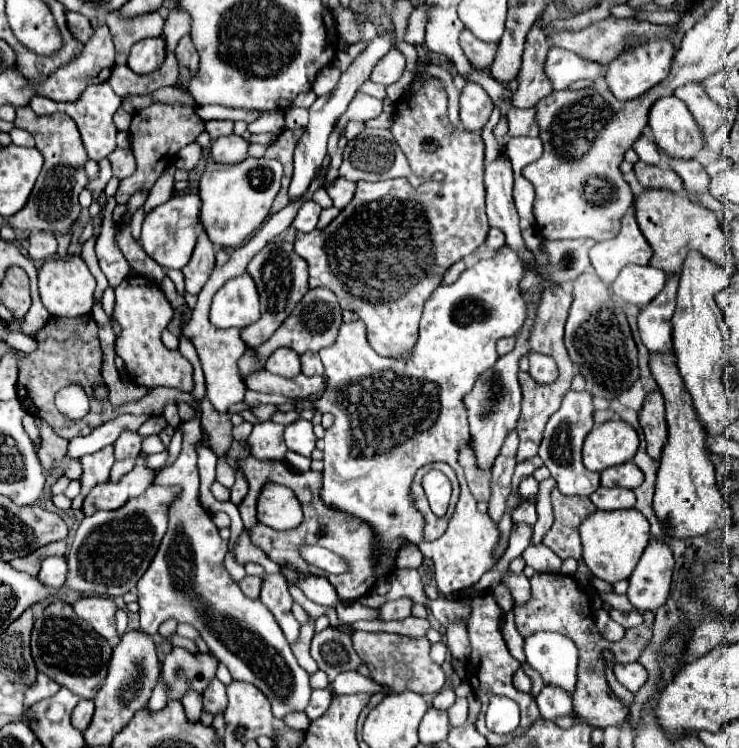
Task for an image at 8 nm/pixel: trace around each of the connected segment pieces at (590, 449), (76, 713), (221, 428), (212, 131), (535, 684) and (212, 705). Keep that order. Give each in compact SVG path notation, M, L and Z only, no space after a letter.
M606 421L594 427L584 439L582 461L590 471L604 471L634 459L638 449L638 433L624 421Z
M80 701L76 705L76 709L72 711L72 725L80 731L84 731L90 725L90 719L94 715L94 703L92 701Z
M207 397L201 401L200 408L203 413L201 428L204 433L209 433L206 435L208 435L210 447L218 457L225 455L233 441L230 415L218 413Z
M208 121L204 129L212 139L218 139L222 135L230 135L232 127L234 127L234 121Z
M526 661L522 663L522 669L524 669L525 673L528 673L528 677L532 679L532 691L530 691L530 695L534 695L534 697L536 697L536 695L540 693L540 689L544 687L544 679L542 679L542 677L540 677L540 673L538 673L538 671L534 671Z
M214 679L208 689L202 695L202 703L204 703L204 711L208 711L210 715L220 715L226 709L226 685L222 685L218 679Z

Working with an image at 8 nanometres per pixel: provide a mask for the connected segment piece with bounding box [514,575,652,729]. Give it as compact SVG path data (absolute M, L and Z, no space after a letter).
M534 575L530 583L532 583L530 603L520 609L514 607L516 627L520 635L528 637L528 633L532 631L536 633L540 629L548 629L548 631L558 631L570 637L580 651L580 669L578 669L578 681L576 681L576 691L574 691L572 715L578 717L580 723L586 723L590 727L598 727L598 729L606 729L610 725L620 727L624 719L628 717L628 707L608 687L608 681L604 675L602 651L610 649L614 653L614 661L626 661L626 663L636 661L640 653L646 649L652 637L652 629L648 629L646 625L640 625L640 627L628 629L620 643L610 643L598 633L594 617L592 617L590 599L576 581L562 581L560 575Z

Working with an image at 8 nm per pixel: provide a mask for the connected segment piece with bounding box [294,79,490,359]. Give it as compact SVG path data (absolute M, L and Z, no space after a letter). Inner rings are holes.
M426 79L422 89L416 93L416 95L410 95L406 99L400 99L396 103L396 119L394 119L394 125L392 125L392 135L398 143L400 149L404 149L404 155L408 159L408 165L412 169L412 173L420 175L420 177L430 177L432 173L436 171L446 171L446 177L442 183L426 183L426 187L420 187L420 189L412 189L412 185L408 183L406 177L400 177L400 179L388 179L388 181L378 181L378 183L366 183L366 181L358 181L358 189L356 189L356 195L354 199L340 211L340 215L326 227L326 229L314 229L310 233L298 233L296 235L296 243L294 243L294 249L300 257L304 257L310 265L310 287L328 287L336 293L338 301L340 301L340 307L342 309L350 309L354 313L360 315L360 319L366 323L368 327L368 341L372 345L372 349L376 353L380 353L382 357L400 357L400 359L408 359L416 341L418 341L418 323L420 323L420 317L422 317L422 309L424 309L424 303L428 301L428 297L434 293L434 289L440 285L444 273L448 271L448 267L452 267L456 261L460 261L462 257L474 253L484 241L486 241L486 235L488 235L488 217L486 217L486 209L484 209L484 201L486 201L486 189L484 189L484 143L482 143L482 137L478 133L472 133L472 131L464 131L464 129L456 129L450 121L448 121L448 115L446 115L446 91L444 91L444 85L438 81L438 79ZM426 139L436 139L438 141L438 149L434 153L426 153L424 151L424 143Z

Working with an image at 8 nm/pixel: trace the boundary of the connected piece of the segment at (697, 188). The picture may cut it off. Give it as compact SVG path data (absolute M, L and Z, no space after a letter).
M664 155L664 157L666 157L668 167L674 169L682 177L682 181L688 189L688 197L692 201L696 201L694 193L708 191L708 173L696 159L676 159L676 157L668 157L668 155Z

